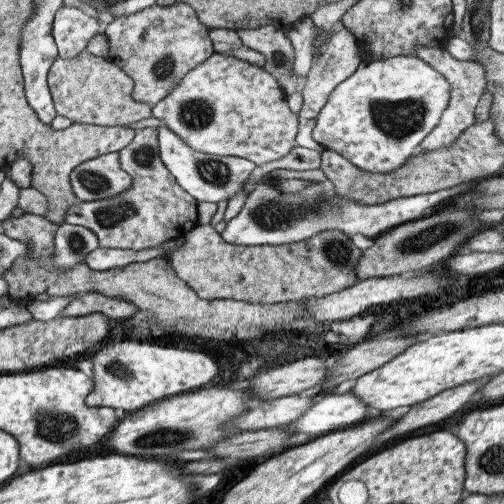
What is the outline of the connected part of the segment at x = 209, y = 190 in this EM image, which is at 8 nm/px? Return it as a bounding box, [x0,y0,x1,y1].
[157,126,256,202]

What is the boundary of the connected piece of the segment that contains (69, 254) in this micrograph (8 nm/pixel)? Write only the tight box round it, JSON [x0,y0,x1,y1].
[50,222,97,270]

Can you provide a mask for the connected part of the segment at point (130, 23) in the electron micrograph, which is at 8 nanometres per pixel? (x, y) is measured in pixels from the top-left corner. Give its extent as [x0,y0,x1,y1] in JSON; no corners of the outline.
[103,1,214,106]

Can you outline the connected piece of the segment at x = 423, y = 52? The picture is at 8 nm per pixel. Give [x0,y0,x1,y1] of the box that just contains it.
[415,46,486,155]

